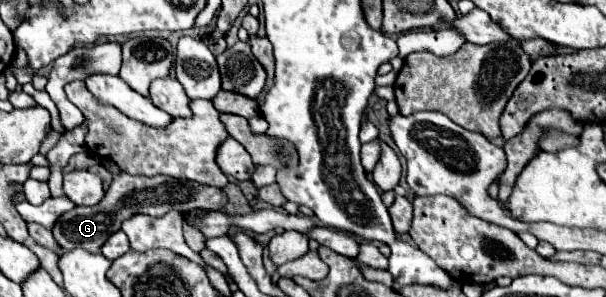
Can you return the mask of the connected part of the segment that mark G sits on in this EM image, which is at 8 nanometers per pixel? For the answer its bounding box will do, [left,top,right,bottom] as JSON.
[51,171,227,253]

